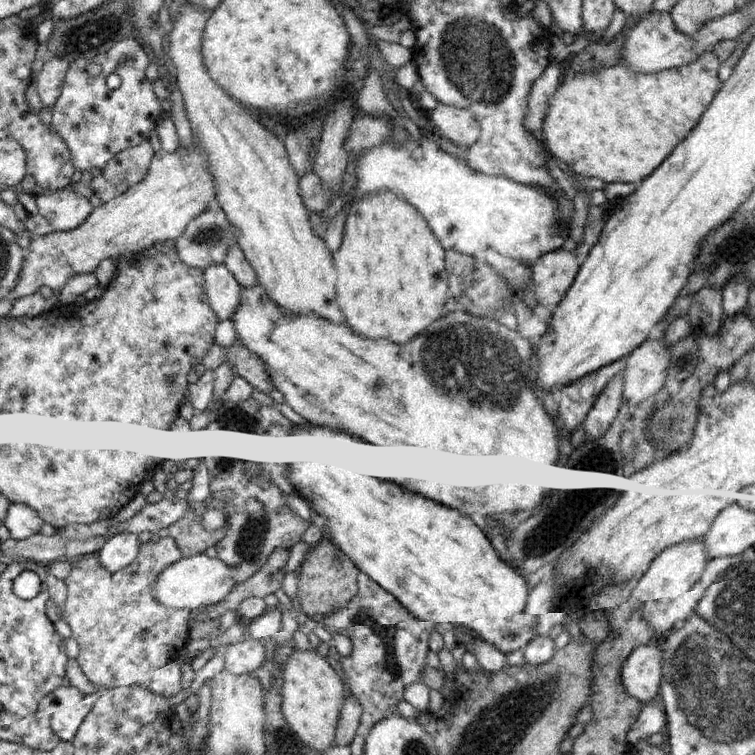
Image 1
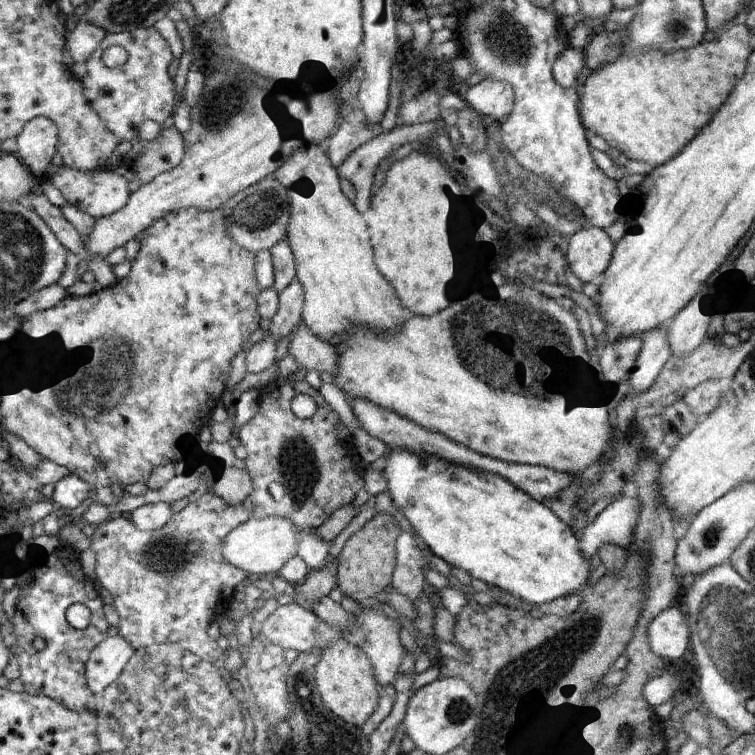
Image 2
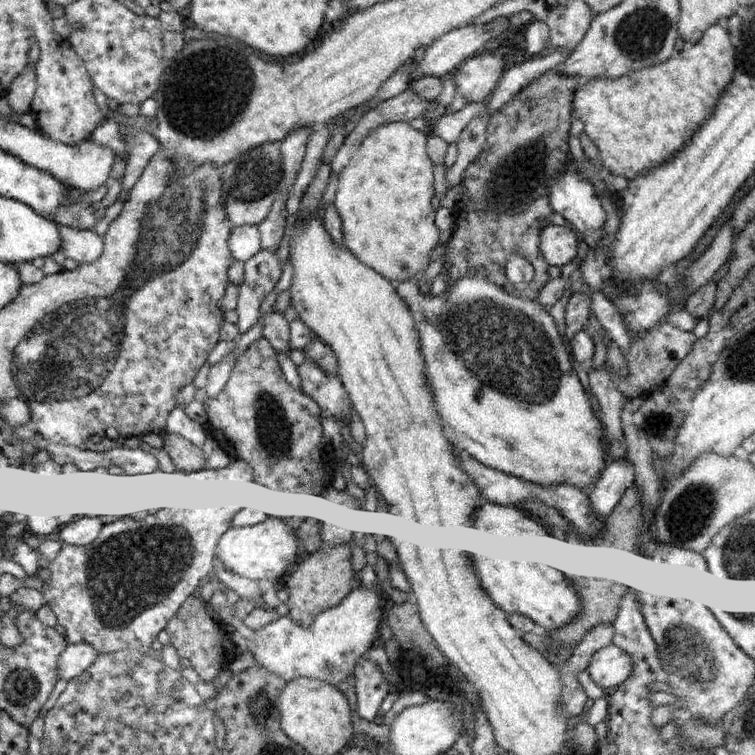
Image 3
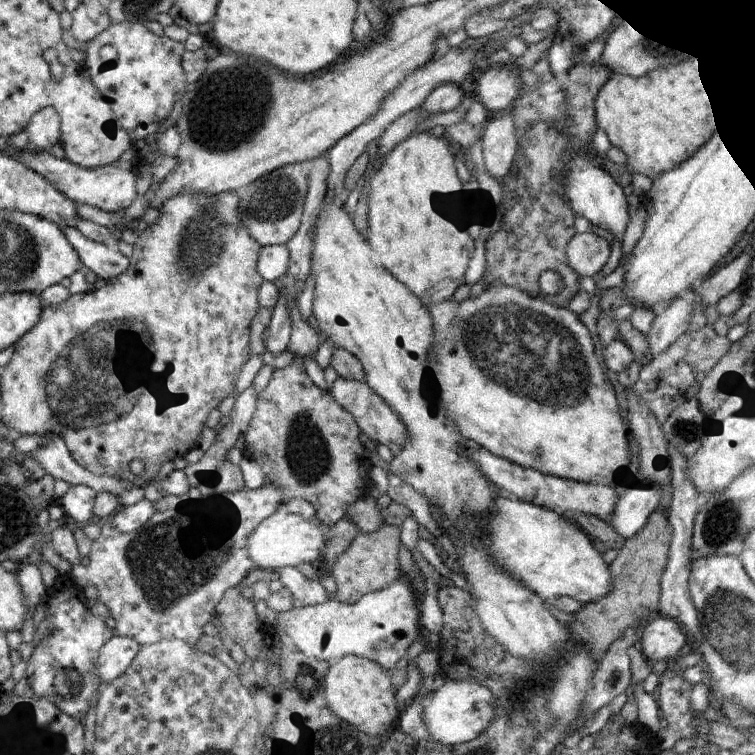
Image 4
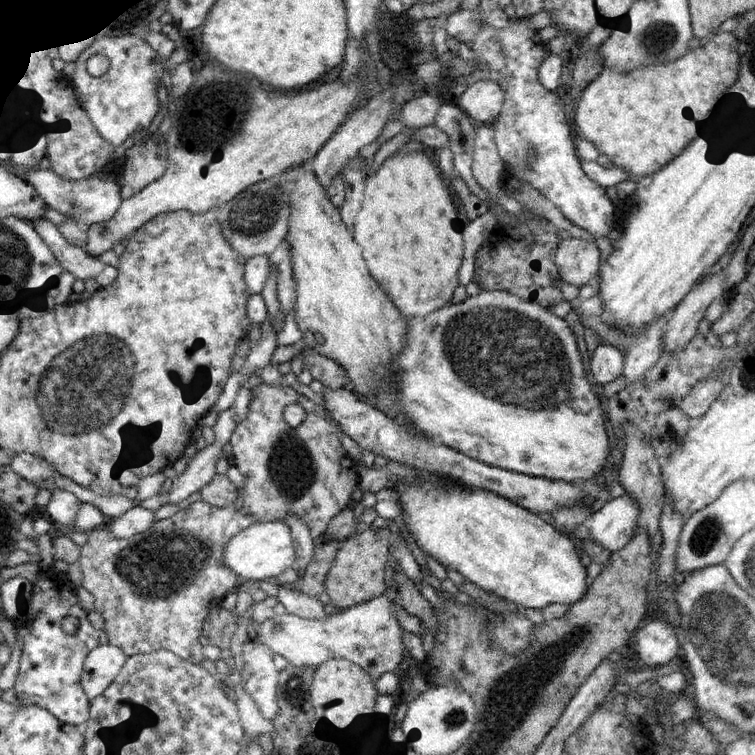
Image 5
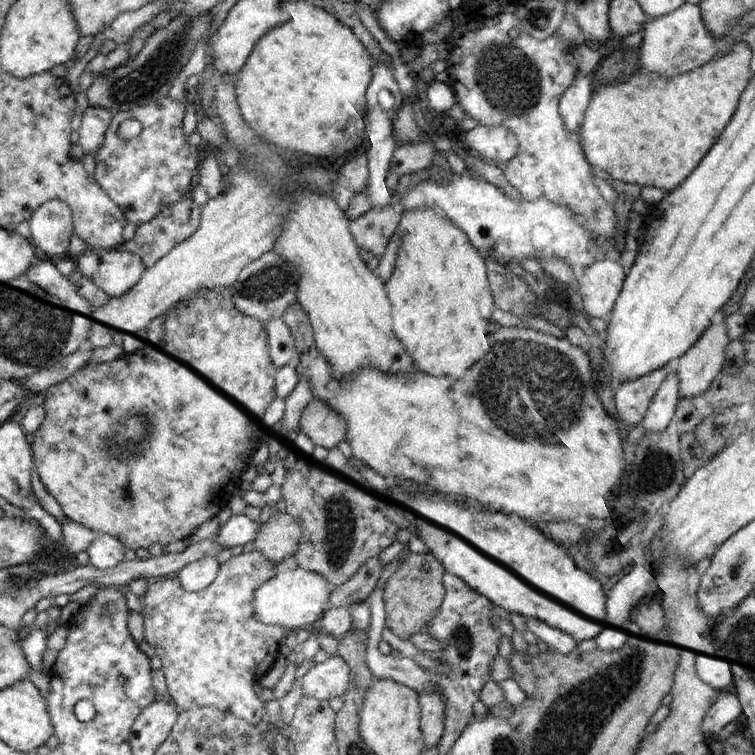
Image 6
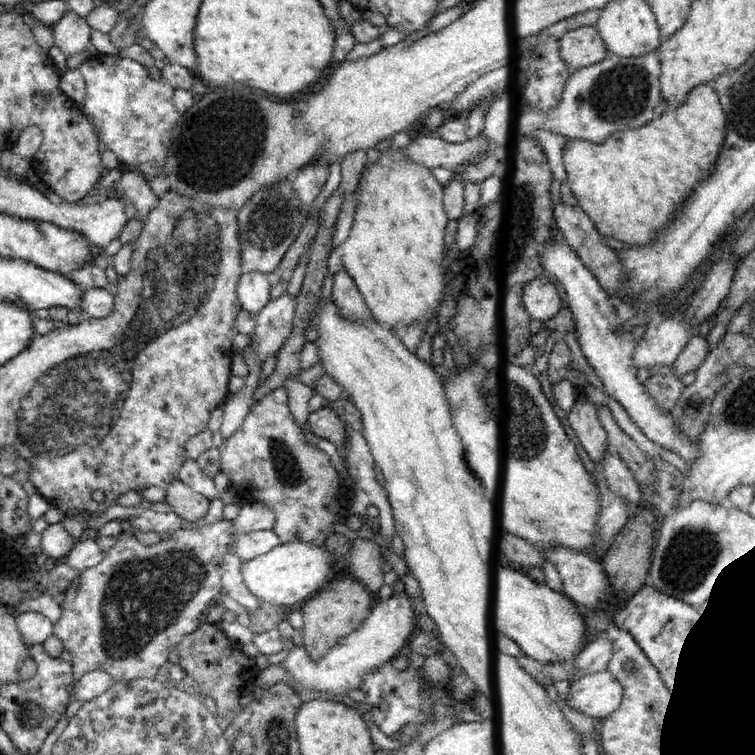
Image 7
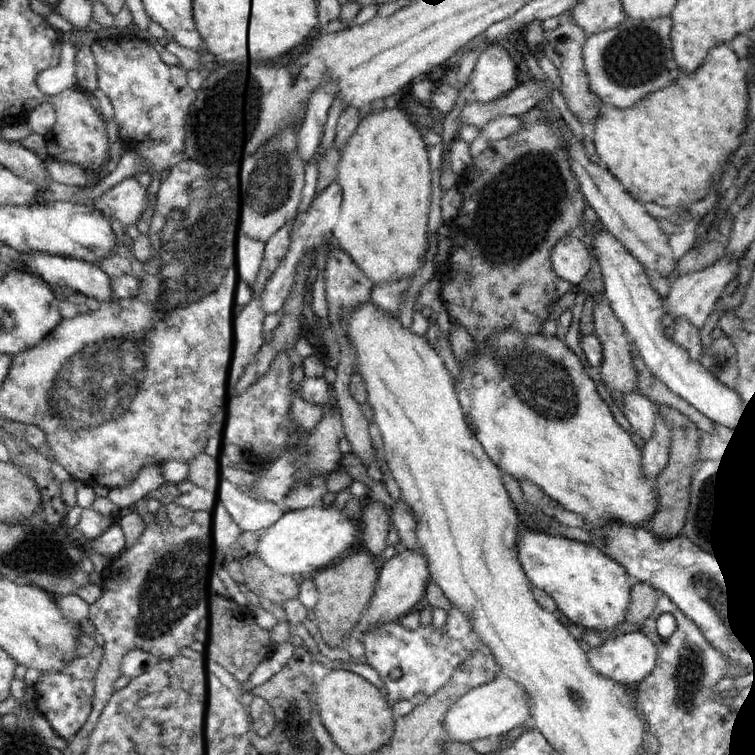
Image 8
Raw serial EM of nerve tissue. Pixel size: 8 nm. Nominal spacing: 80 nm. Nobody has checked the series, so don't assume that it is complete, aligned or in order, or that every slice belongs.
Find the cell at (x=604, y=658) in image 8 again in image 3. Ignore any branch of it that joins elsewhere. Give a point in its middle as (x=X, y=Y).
(x=611, y=668)

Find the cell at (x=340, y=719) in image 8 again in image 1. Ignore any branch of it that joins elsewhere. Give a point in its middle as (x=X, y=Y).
(x=312, y=690)

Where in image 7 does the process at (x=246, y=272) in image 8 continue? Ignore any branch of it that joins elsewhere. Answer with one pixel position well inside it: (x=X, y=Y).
(x=253, y=292)

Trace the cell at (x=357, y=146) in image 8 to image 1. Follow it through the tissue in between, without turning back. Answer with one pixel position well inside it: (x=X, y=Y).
(x=391, y=274)

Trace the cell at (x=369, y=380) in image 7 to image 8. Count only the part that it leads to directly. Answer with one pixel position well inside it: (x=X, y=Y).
(x=467, y=526)

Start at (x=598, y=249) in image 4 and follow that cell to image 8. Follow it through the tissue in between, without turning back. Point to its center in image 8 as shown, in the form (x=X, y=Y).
(x=571, y=260)

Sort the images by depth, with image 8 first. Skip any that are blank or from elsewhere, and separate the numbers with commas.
8, 7, 3, 4, 5, 2, 6, 1

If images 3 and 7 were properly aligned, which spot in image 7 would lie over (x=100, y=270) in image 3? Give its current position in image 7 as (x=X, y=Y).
(x=104, y=322)

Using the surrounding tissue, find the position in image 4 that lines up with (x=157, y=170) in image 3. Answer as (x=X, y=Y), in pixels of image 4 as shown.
(x=185, y=189)

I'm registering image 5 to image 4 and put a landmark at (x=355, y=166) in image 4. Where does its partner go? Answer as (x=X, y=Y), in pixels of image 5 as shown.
(x=343, y=174)

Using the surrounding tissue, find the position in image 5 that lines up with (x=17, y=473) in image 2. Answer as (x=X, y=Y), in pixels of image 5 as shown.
(x=6, y=482)

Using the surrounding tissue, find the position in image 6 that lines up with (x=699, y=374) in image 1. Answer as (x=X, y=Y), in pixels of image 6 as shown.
(x=751, y=370)

